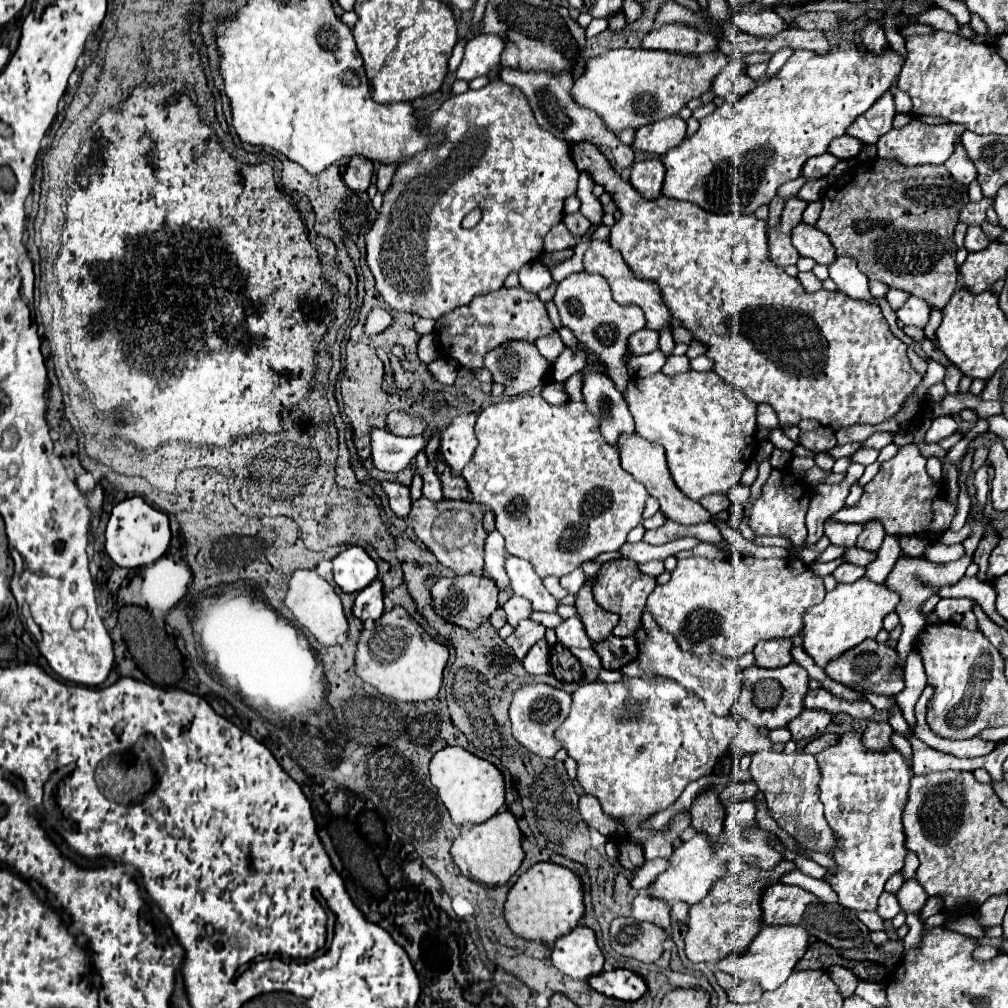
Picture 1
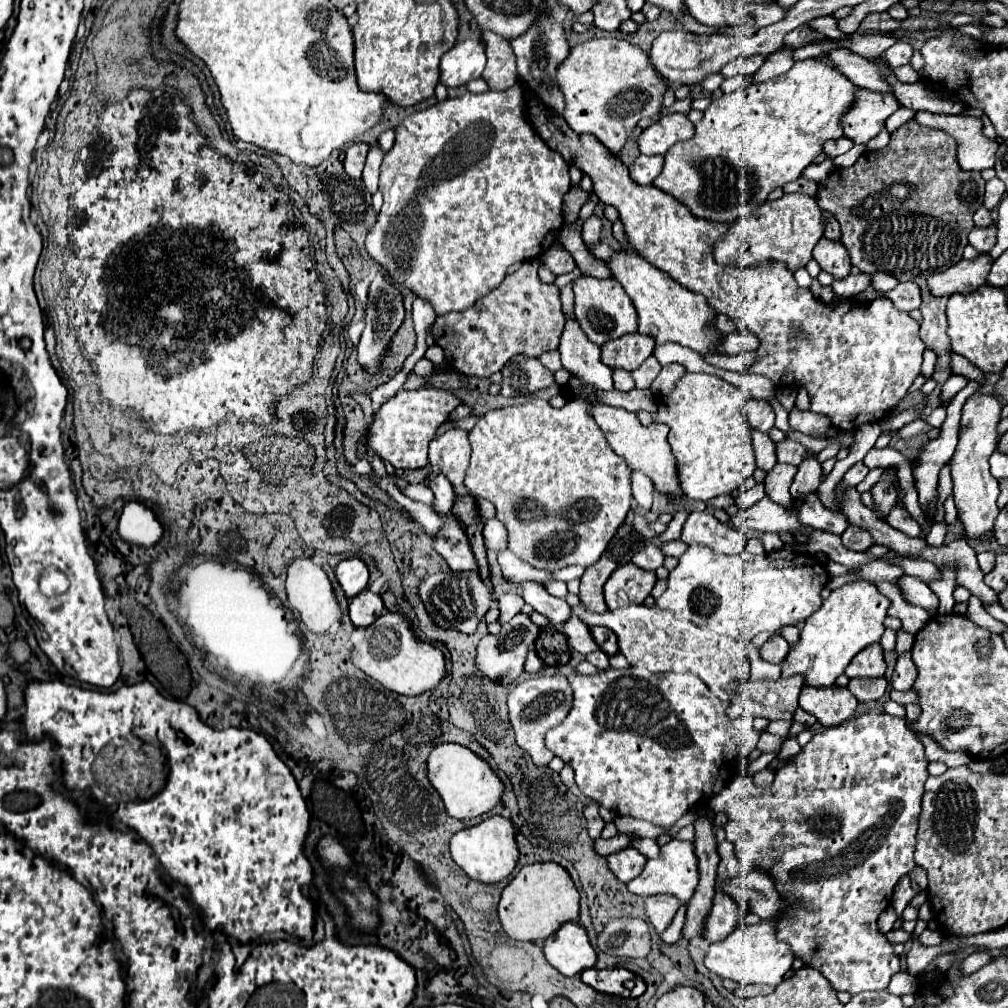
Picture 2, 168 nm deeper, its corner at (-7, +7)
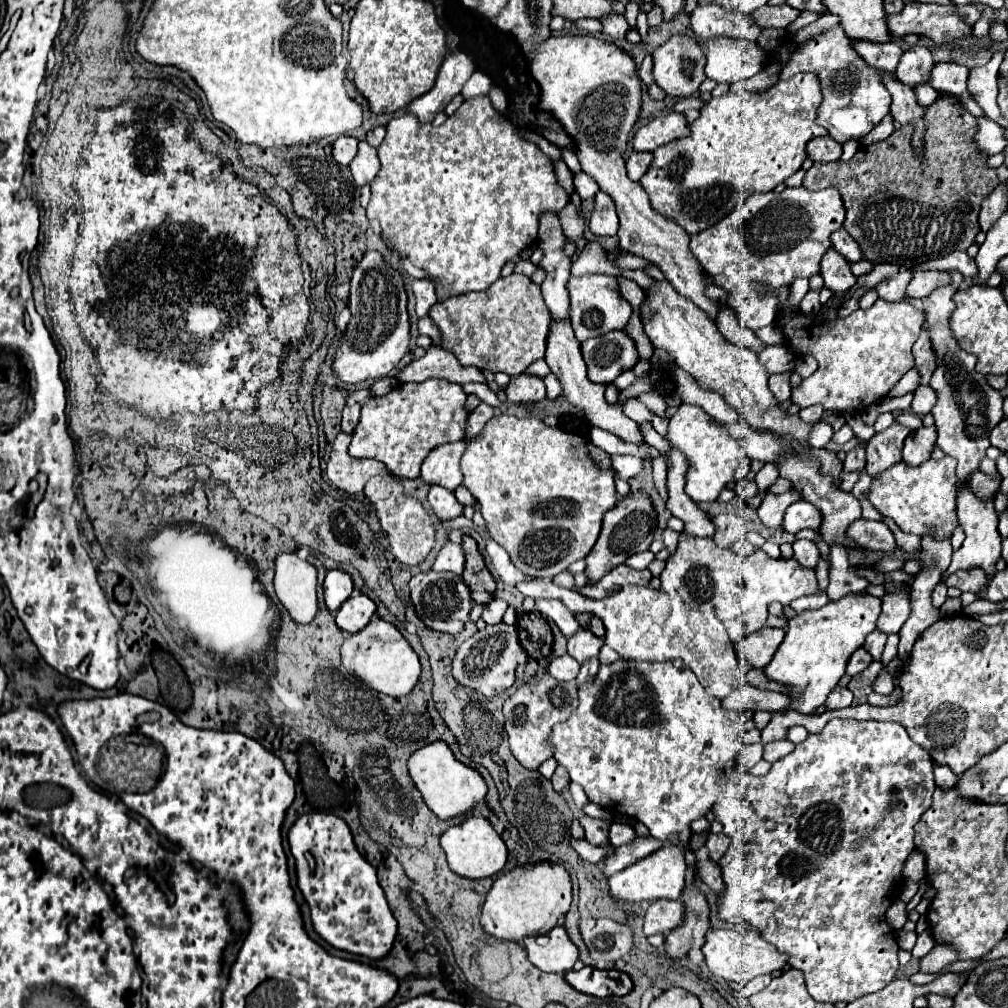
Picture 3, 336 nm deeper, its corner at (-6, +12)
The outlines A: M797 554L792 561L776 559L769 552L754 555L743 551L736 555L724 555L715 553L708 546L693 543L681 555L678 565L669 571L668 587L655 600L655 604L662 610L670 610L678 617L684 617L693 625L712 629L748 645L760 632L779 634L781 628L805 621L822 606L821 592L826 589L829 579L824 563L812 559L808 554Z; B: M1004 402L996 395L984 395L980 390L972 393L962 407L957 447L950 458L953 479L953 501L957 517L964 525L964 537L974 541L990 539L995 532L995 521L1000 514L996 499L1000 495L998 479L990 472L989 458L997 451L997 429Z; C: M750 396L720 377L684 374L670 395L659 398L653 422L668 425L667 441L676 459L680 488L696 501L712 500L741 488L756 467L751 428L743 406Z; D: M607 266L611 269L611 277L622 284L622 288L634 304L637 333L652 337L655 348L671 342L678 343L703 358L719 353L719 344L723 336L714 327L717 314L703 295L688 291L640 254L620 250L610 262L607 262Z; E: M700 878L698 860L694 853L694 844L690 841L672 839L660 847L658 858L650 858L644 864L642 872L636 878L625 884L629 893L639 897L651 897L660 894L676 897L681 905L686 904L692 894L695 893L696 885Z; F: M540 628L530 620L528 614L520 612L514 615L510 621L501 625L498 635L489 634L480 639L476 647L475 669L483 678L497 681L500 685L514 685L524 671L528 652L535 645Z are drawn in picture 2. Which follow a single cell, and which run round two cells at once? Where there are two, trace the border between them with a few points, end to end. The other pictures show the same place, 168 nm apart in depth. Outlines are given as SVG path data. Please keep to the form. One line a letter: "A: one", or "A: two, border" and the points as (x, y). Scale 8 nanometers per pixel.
A: one
B: one
C: one
D: one
E: one
F: one

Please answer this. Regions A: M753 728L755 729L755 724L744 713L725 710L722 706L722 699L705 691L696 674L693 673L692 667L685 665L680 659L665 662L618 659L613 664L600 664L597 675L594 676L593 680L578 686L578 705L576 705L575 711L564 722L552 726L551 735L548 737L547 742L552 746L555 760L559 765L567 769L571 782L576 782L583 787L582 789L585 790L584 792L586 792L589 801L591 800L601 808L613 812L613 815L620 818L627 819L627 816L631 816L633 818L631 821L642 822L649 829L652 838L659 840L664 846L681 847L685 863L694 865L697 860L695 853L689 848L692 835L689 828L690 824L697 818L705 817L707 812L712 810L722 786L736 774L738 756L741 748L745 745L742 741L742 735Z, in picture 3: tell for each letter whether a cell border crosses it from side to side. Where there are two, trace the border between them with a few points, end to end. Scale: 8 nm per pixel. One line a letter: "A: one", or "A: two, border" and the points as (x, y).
A: one

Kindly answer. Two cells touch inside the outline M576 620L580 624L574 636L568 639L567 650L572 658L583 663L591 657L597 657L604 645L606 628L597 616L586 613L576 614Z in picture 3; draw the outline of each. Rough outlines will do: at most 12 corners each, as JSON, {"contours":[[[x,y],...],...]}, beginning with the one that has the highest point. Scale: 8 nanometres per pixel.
{"contours":[[[580,613],[576,620],[583,629],[605,639],[605,625],[597,616]],[[580,627],[568,639],[572,658],[597,657],[604,639]]]}

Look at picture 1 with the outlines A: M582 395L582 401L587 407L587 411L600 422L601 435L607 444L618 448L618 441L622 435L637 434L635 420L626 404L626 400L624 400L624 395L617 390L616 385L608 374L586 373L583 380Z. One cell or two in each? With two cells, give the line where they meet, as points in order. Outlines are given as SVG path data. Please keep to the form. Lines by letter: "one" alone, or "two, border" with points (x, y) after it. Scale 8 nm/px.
A: one

